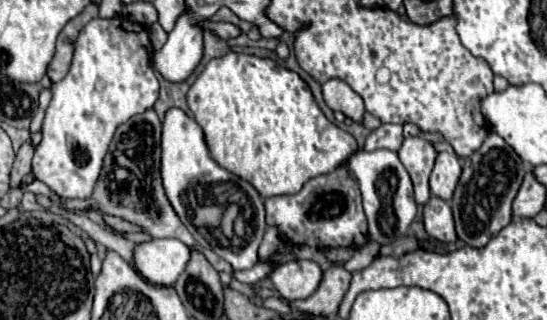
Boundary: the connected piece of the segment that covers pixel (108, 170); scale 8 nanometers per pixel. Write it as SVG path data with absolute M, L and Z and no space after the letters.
M154 109L138 113L136 117L130 117L124 125L118 125L116 135L110 143L110 149L104 157L104 167L96 183L94 195L85 200L60 197L60 204L72 211L80 211L86 207L98 207L104 213L128 219L130 223L144 227L144 233L152 237L180 239L190 249L204 253L204 257L216 271L232 273L232 267L224 259L216 257L216 253L212 253L210 249L200 249L200 245L196 245L196 239L188 233L188 229L176 217L172 205L168 203L164 195L164 187L162 187L162 177L160 177L160 133L162 133L162 123Z

